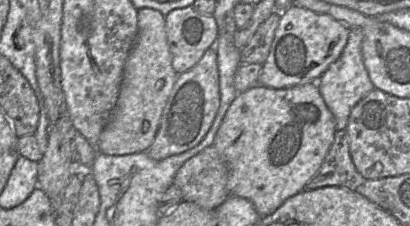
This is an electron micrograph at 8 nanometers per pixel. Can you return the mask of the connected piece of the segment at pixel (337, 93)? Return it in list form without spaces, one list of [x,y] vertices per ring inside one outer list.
[[[357,27],[350,28],[348,42],[342,54],[318,80],[320,93],[335,118],[337,131],[346,129],[353,107],[375,88],[363,62],[362,40],[362,30]]]

